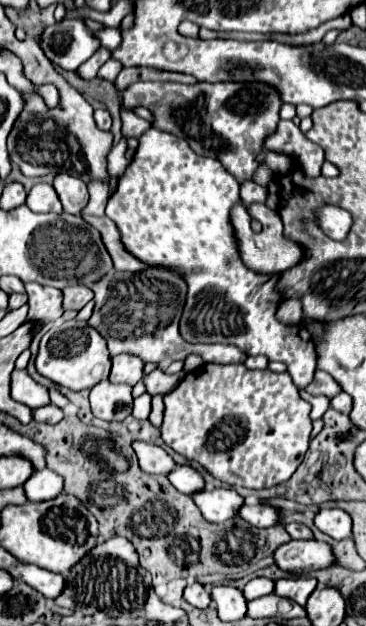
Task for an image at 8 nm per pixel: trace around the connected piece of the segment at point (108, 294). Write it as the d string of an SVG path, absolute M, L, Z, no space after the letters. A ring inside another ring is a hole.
M144 269L138 273L114 271L104 275L92 285L94 291L94 313L90 325L106 339L110 355L130 353L142 361L168 365L172 361L182 361L190 353L202 355L205 363L231 364L244 363L248 355L240 353L234 345L228 344L191 344L186 343L178 331L180 313L186 301L186 285L172 271L164 269Z

